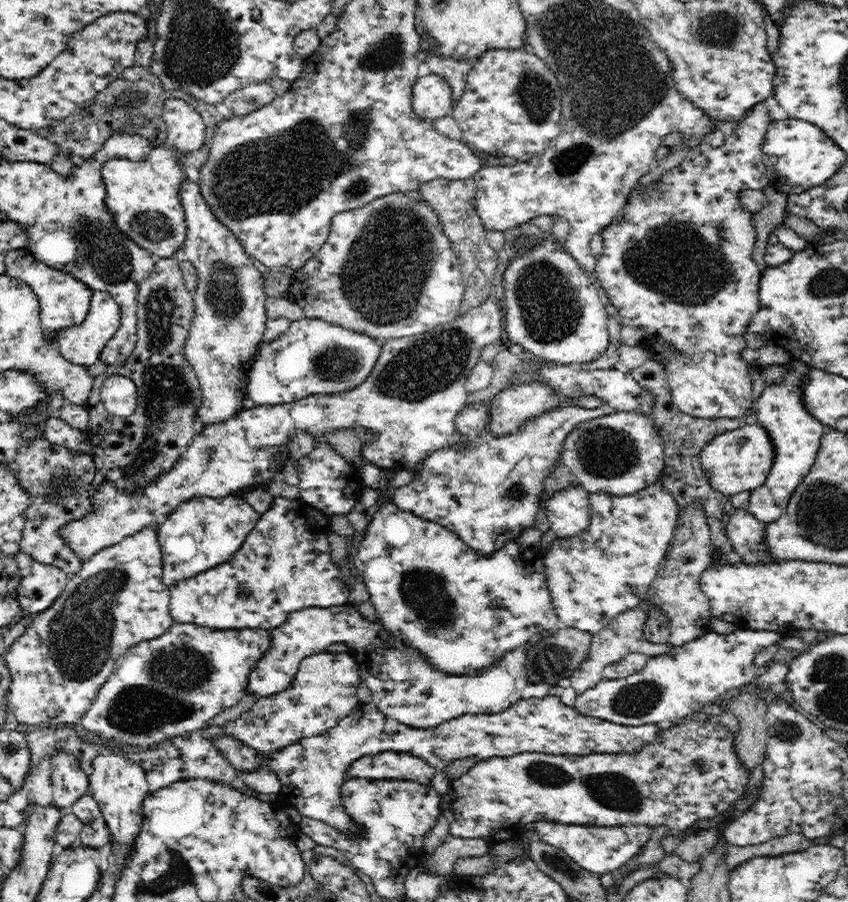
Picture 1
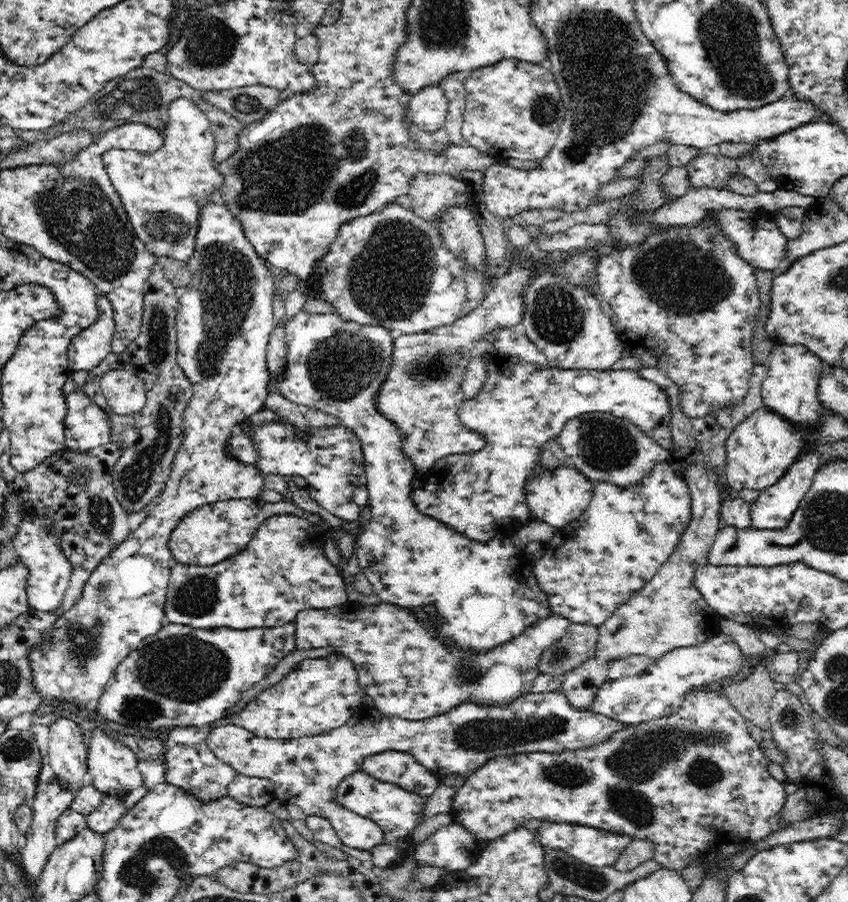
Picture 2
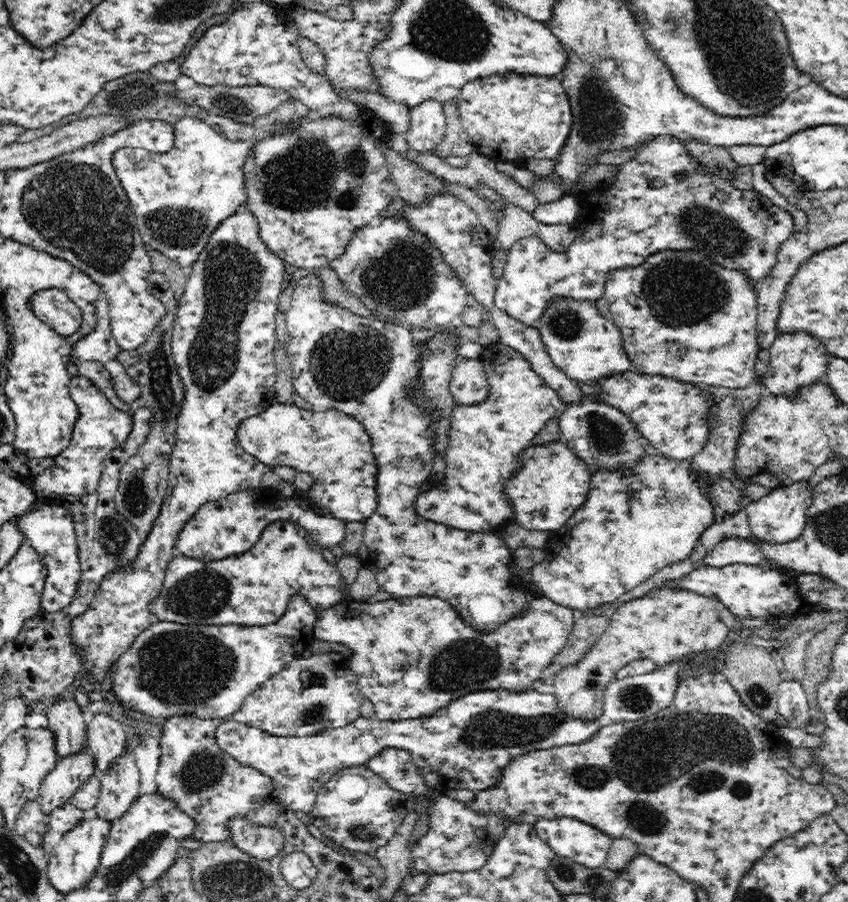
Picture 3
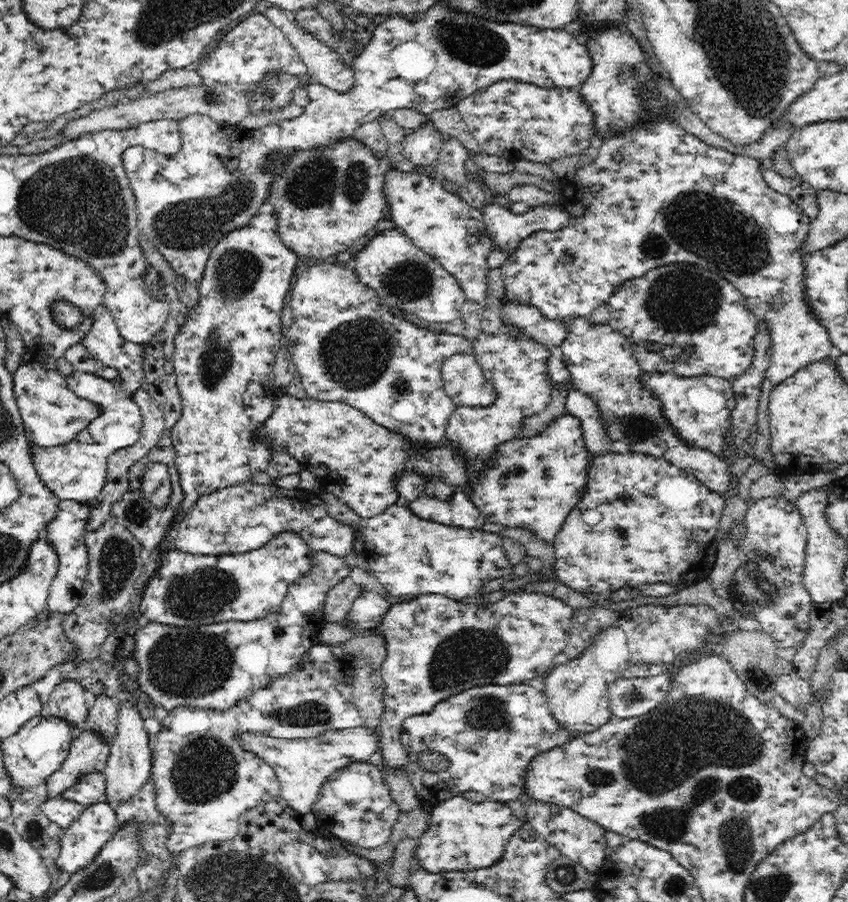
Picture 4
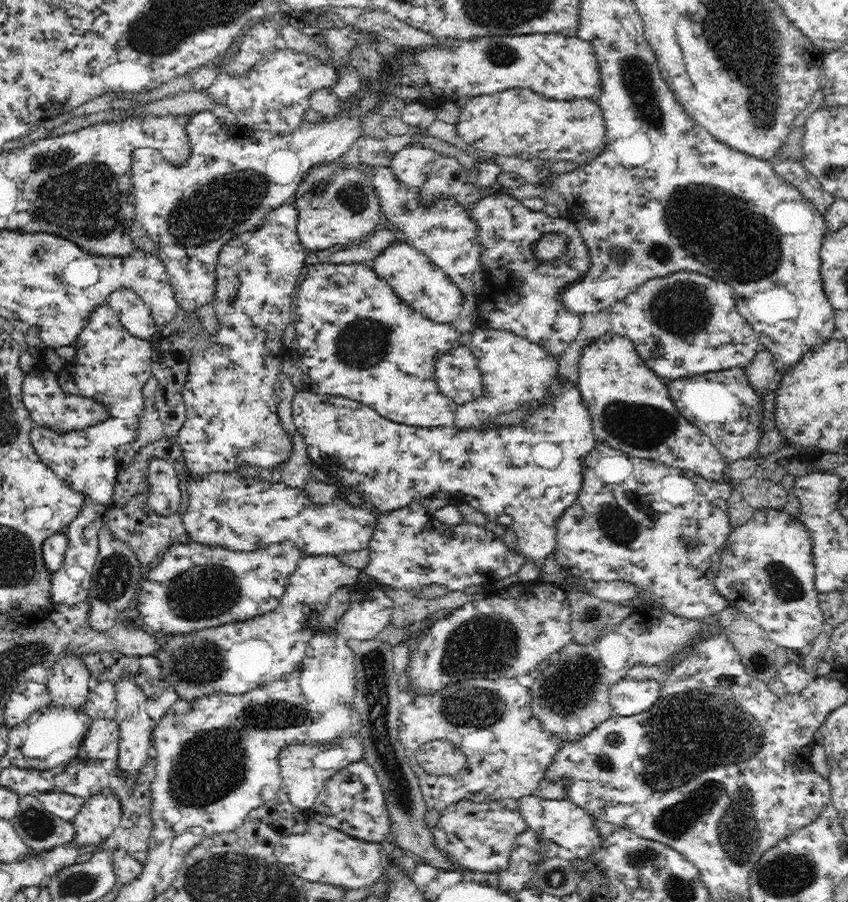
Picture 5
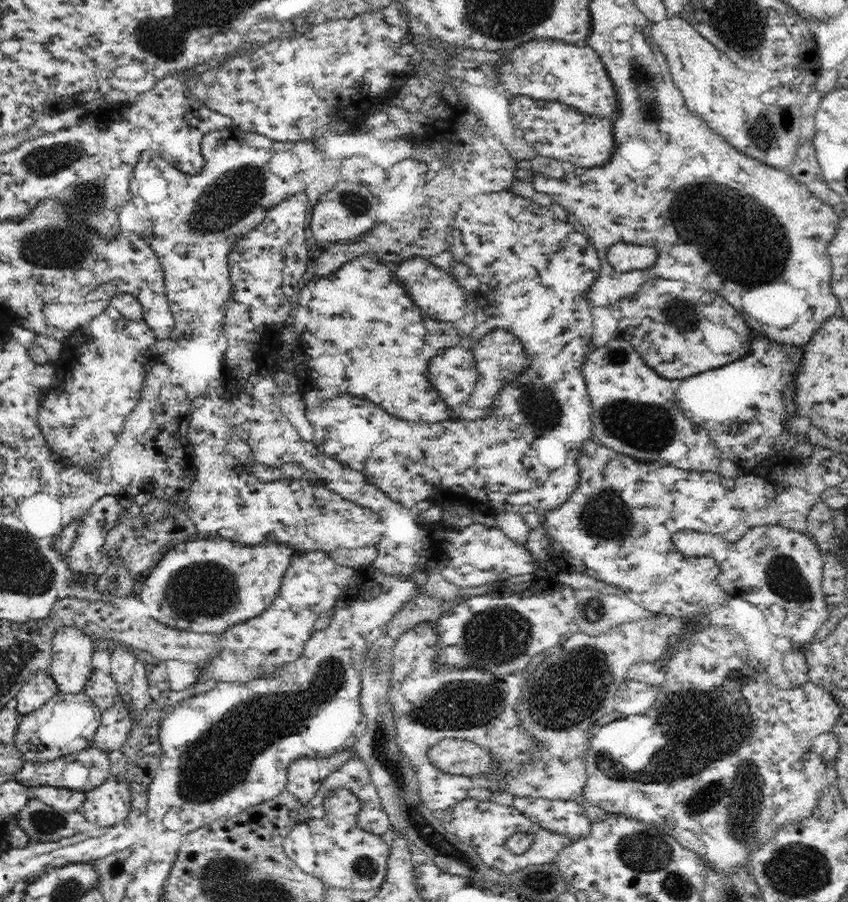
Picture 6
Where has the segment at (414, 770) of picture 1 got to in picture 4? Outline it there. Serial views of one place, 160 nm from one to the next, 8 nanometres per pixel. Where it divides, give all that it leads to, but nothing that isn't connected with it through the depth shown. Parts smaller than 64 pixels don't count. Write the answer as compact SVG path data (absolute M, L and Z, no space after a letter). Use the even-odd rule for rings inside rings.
M516 592L515 594L507 595L499 602L492 602L492 604L463 604L460 601L450 599L447 596L440 594L432 595L419 595L418 598L413 601L400 603L394 605L392 610L388 612L388 616L384 618L383 625L380 629L384 631L384 635L387 637L388 656L382 666L382 676L386 683L386 712L382 717L382 744L383 753L387 762L392 766L404 767L407 760L407 752L404 745L401 743L401 735L403 734L403 725L407 717L412 714L418 714L421 711L430 711L436 703L442 702L449 695L456 694L461 690L466 690L471 686L488 685L511 685L512 682L521 684L524 680L531 678L542 677L554 666L554 657L557 653L562 652L565 646L568 644L568 637L572 632L572 620L573 609L562 602L560 598L554 598L554 596L548 596L548 594L540 594L540 592Z

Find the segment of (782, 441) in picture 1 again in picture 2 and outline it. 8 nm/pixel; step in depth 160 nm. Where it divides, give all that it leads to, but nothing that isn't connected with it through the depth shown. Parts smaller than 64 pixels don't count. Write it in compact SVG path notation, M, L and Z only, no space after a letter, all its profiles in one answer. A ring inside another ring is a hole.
M804 343L775 344L766 363L767 377L761 392L765 405L795 419L795 422L816 422L823 408L819 399L819 382L824 365L822 357ZM810 453L798 462L778 485L764 489L758 500L755 500L750 505L750 522L751 526L758 530L779 531L787 529L791 524L792 517L799 509L801 500L804 495L811 489L812 483L815 481L815 476L820 468L818 468L818 453Z

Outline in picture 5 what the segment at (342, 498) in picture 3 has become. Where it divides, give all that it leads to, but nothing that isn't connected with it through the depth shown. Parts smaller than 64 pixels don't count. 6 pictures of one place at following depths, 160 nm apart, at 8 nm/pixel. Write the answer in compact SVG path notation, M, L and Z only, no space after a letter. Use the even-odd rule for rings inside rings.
M559 371L553 375L541 398L528 398L526 402L520 404L519 408L523 410L520 422L501 423L500 425L485 427L458 426L455 423L450 424L450 426L412 426L402 422L394 422L392 419L380 414L377 410L370 408L369 405L362 404L350 398L336 395L312 394L308 391L298 390L292 403L292 418L296 423L297 430L304 435L304 440L306 441L308 452L313 462L318 466L325 466L330 474L335 474L338 478L341 476L343 478L342 482L345 482L345 484L351 486L354 490L361 492L367 498L367 502L373 502L375 506L379 506L379 510L393 511L404 509L414 502L426 503L430 497L438 494L438 492L448 492L452 499L455 500L455 503L460 505L473 517L497 529L501 527L513 529L520 543L517 546L517 550L536 566L541 575L545 569L544 565L547 558L555 551L556 518L568 506L574 504L574 500L576 500L583 484L582 458L588 454L588 451L595 447L598 440L595 438L592 428L591 411L585 405L580 387L577 385L577 382L572 382L571 378L564 378L562 374L559 374Z

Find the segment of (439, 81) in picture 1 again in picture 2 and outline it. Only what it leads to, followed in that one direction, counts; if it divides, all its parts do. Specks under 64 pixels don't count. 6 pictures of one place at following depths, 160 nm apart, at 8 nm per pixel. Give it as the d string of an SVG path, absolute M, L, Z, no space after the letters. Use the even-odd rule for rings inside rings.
M441 87L422 90L409 102L408 118L426 133L436 133L445 129L447 102Z

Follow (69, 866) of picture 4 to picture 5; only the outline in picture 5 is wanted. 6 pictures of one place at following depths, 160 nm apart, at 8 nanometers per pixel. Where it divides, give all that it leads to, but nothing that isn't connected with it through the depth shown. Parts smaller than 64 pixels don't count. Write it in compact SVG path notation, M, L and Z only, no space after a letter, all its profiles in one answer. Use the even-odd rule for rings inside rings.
M110 786L86 798L86 804L72 820L77 833L77 844L93 844L111 840L111 834L120 826L123 805L117 792Z

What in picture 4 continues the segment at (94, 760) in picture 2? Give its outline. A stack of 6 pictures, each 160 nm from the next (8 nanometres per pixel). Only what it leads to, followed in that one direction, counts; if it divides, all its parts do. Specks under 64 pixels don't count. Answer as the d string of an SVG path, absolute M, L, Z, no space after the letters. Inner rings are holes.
M98 694L92 704L92 708L87 713L85 729L96 729L102 731L104 737L110 741L113 740L113 735L116 733L117 726L116 701L108 694Z

